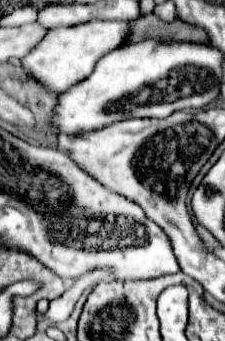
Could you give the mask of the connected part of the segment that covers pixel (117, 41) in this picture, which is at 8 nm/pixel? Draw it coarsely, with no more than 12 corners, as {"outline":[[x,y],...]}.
{"outline":[[132,25],[56,27],[22,59],[50,91],[64,93]]}

